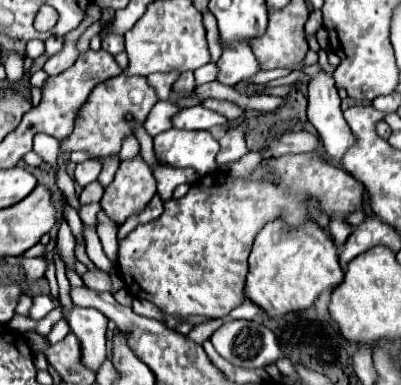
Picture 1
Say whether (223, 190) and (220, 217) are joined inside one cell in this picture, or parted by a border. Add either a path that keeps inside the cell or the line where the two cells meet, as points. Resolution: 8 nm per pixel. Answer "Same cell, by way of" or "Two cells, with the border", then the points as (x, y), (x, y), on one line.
Same cell, by way of (220, 204)

